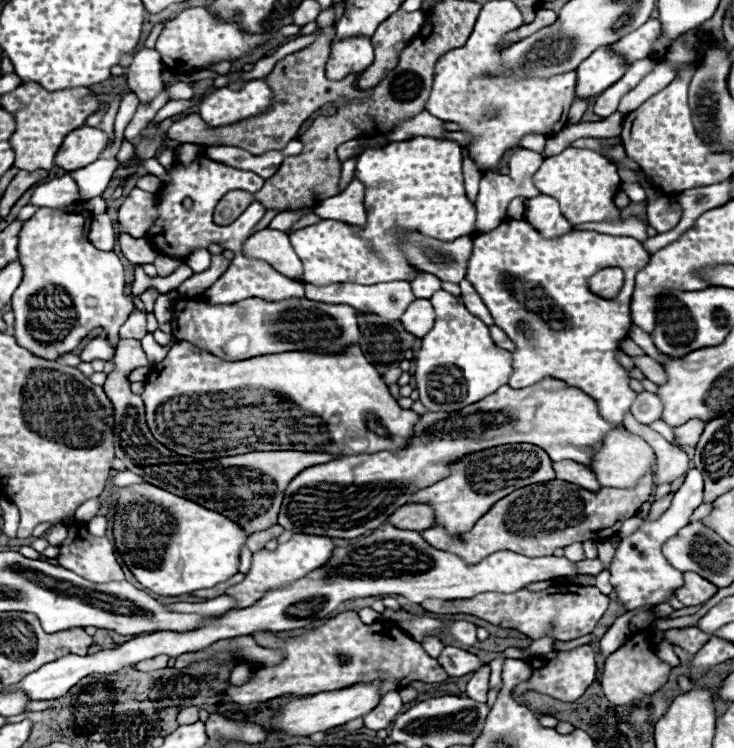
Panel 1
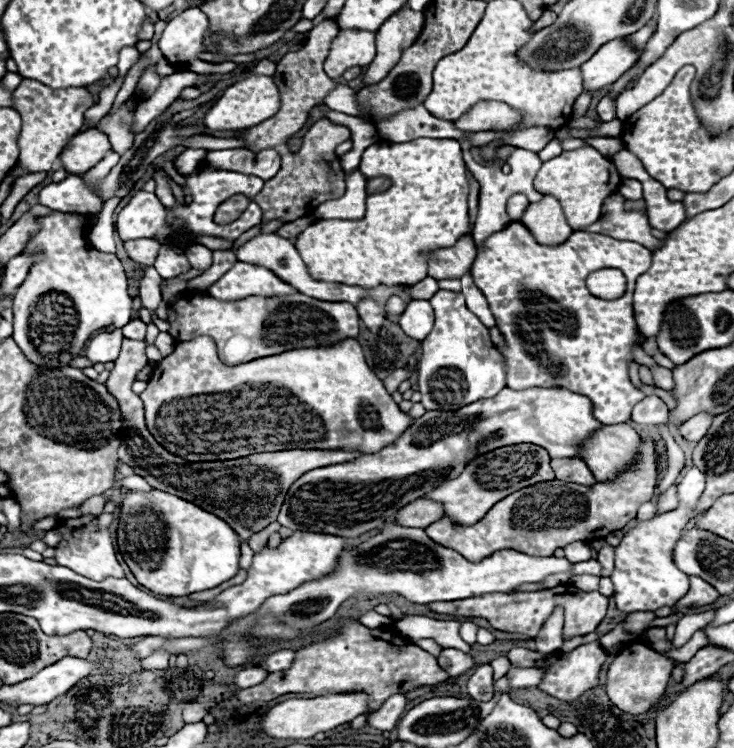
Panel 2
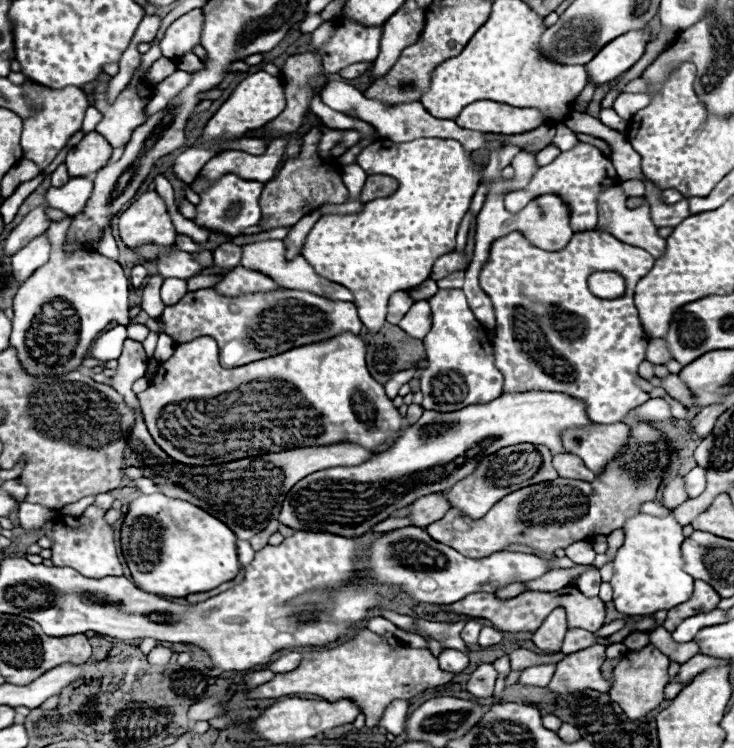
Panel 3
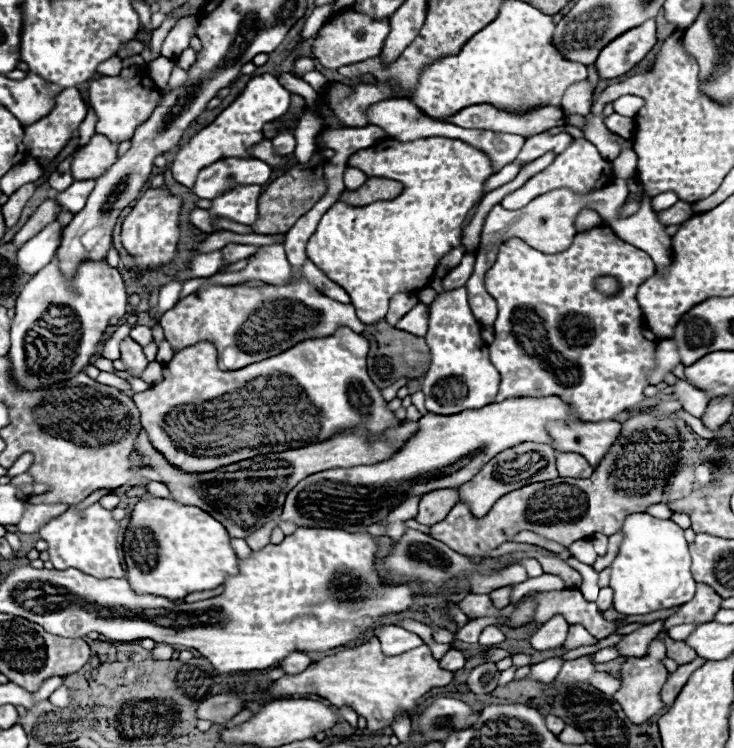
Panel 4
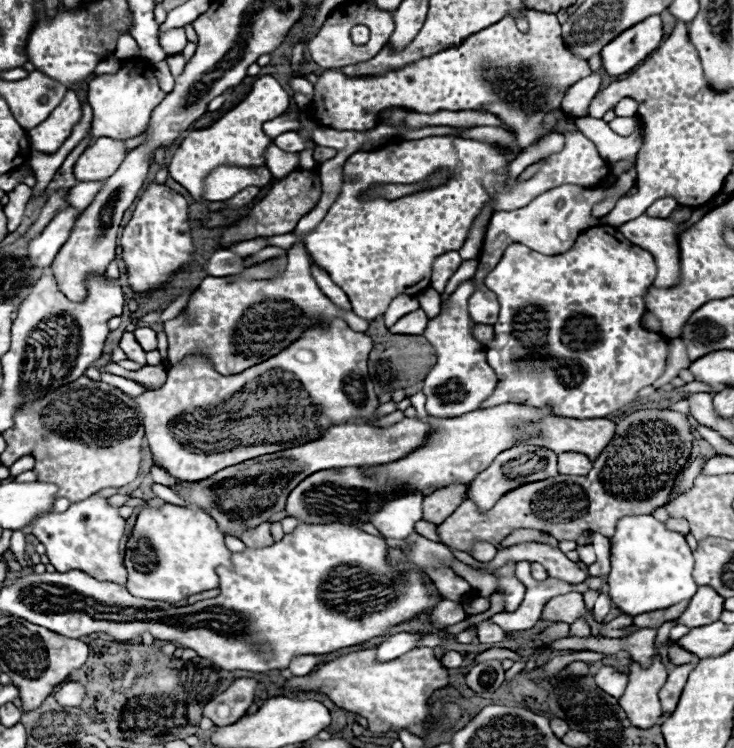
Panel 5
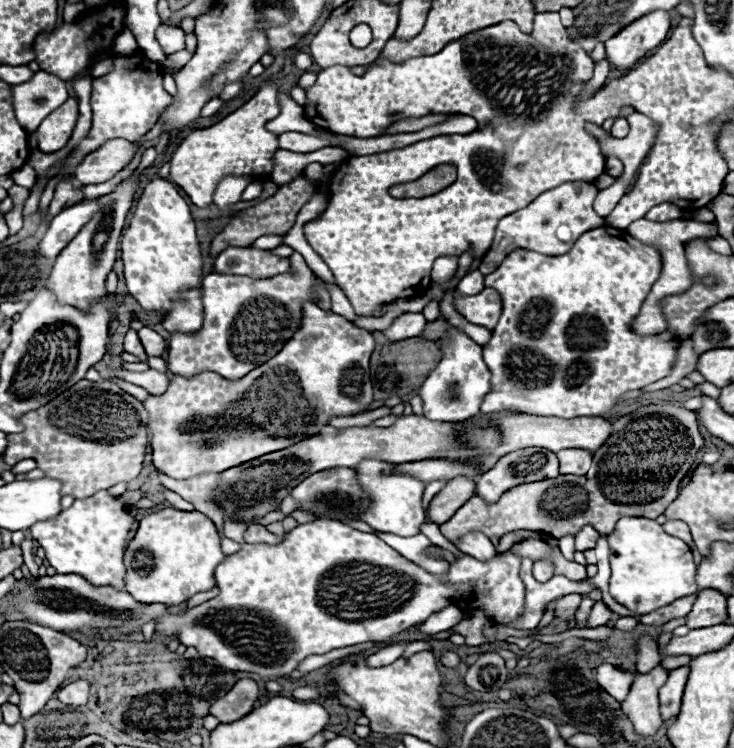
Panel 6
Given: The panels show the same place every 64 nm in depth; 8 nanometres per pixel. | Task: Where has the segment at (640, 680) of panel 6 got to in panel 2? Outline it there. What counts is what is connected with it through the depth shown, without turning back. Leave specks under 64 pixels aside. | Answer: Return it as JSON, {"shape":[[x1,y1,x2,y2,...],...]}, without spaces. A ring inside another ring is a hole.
{"shape":[[636,640,630,646,624,646,614,656,612,664,608,666,606,684,604,684,606,694,624,712,630,712,630,714,648,712,654,706,654,702,664,694,672,668,674,668,674,664,668,658,662,658,662,654,652,650,646,642]]}

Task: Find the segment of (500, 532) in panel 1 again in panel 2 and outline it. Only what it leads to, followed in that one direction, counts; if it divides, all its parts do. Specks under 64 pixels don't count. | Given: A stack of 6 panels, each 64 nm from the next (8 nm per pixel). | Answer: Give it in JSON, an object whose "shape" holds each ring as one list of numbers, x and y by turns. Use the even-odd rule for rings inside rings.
{"shape":[[642,438,642,456,638,464,624,472,618,482,594,486,582,486,564,480,550,480,544,484,526,486,502,498,490,512,470,528,458,528,450,520,442,518,426,534,440,546,452,548,470,562,480,562,496,550,520,550,530,556,552,556,556,548,564,548,572,542,586,542,588,534,606,536,614,530,624,528,626,522,636,518,640,504,648,502,656,490,656,456,652,438]]}

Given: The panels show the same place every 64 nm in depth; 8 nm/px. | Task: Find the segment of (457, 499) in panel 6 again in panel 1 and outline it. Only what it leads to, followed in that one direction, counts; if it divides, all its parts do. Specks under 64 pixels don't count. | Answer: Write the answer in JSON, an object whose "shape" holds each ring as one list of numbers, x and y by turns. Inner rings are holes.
{"shape":[[406,504,398,508,388,522,400,530,416,530,424,532,434,524,434,510,428,504]]}

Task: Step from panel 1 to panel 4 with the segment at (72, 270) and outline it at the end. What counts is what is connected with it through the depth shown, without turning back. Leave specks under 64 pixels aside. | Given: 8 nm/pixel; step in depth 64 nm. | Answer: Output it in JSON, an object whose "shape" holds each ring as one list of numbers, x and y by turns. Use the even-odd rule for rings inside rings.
{"shape":[[54,254,52,262,36,272,30,282,24,284,20,296,16,298,16,316,12,320,12,346,10,358,14,364,14,378,24,388,40,388,42,384,62,382,66,378,76,376,78,372,88,366,90,358,98,354,98,344,102,342,102,334,108,326,108,320,118,316,126,316,128,296,122,274,118,268,112,268,108,262,82,262,76,268,76,274,68,280,62,270,58,268,58,256]]}

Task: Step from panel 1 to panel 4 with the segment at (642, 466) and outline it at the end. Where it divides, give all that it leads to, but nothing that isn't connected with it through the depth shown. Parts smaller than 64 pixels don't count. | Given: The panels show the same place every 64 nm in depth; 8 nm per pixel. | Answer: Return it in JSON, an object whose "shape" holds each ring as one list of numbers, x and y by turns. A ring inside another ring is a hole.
{"shape":[[606,420,602,424,550,424,548,432,554,436,552,448,556,452,580,454,590,462,590,466,596,468,598,462,608,454,610,446,620,438,622,424,614,420]]}

